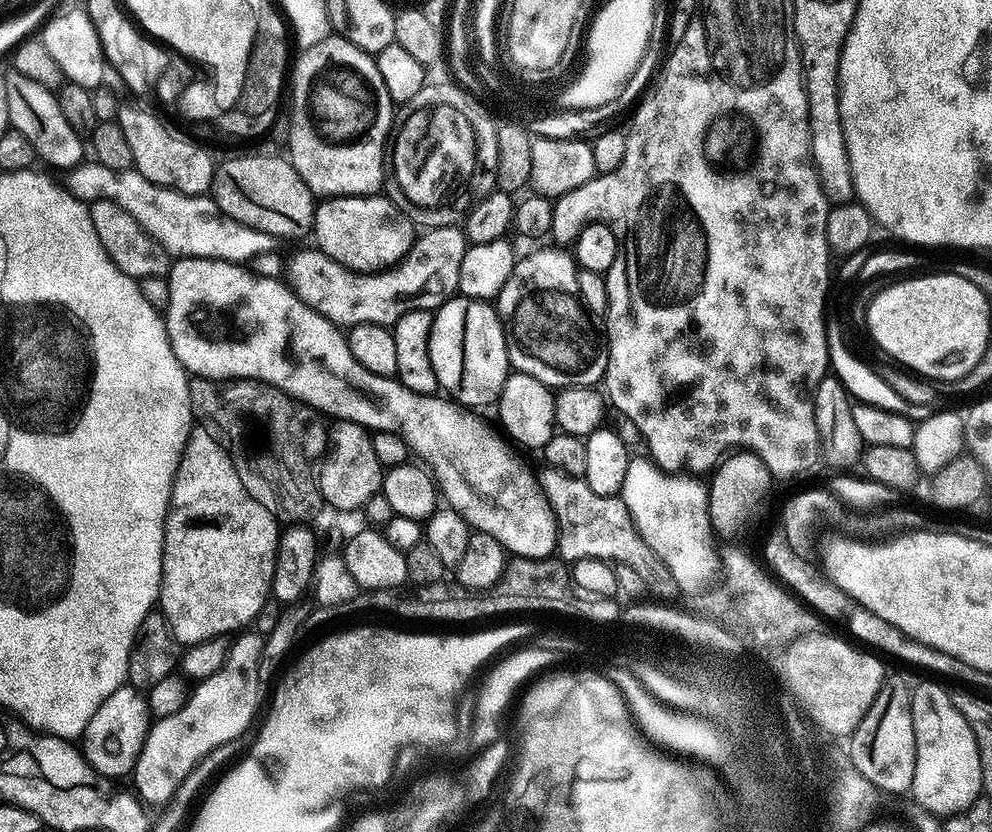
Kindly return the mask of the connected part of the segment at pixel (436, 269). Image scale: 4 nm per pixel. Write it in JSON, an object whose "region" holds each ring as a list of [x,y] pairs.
{"region":[[[444,224],[429,232],[421,231],[413,240],[412,249],[399,262],[381,272],[352,272],[346,266],[334,262],[325,252],[312,250],[309,256],[296,256],[292,261],[287,261],[286,280],[298,299],[341,329],[347,330],[356,324],[391,326],[398,322],[398,318],[402,318],[402,314],[410,314],[410,310],[432,312],[457,295],[458,273],[468,246],[468,237],[465,236],[463,227],[456,225],[455,228],[452,224]]]}

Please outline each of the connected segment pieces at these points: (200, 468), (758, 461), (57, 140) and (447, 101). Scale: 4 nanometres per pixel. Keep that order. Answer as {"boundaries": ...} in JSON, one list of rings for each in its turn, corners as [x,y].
{"boundaries":[[[[201,426],[193,427],[176,471],[172,497],[168,503],[158,608],[166,618],[172,637],[180,646],[202,643],[216,636],[228,636],[247,629],[255,621],[258,610],[269,603],[272,591],[281,529],[275,515],[271,511],[268,513],[252,497],[222,445],[219,439],[208,436]]],[[[736,450],[725,455],[715,465],[711,476],[712,484],[707,485],[708,516],[712,519],[717,537],[732,536],[751,516],[756,516],[763,510],[764,499],[772,488],[774,477],[762,462],[762,458],[747,450]]],[[[15,70],[9,71],[7,78],[9,125],[30,138],[30,146],[34,146],[37,157],[50,167],[71,170],[80,164],[86,156],[86,140],[70,126],[66,114],[62,114],[57,93],[46,86],[38,86],[38,82],[30,82],[30,78]]],[[[432,82],[425,83],[422,90],[418,90],[418,94],[414,94],[414,98],[410,98],[410,102],[403,109],[404,121],[399,121],[398,127],[394,132],[394,139],[390,144],[390,172],[396,175],[396,184],[400,187],[400,192],[413,204],[416,208],[425,208],[428,212],[436,212],[443,206],[447,200],[453,200],[456,203],[456,208],[461,214],[467,214],[472,211],[472,208],[481,200],[490,195],[491,192],[497,191],[496,187],[496,175],[498,174],[498,166],[495,164],[495,160],[498,159],[497,153],[498,145],[497,139],[491,132],[490,119],[493,118],[493,113],[483,108],[479,104],[480,101],[475,95],[472,95],[468,91],[464,91],[459,84],[455,82],[449,82],[449,84],[432,84]]]]}

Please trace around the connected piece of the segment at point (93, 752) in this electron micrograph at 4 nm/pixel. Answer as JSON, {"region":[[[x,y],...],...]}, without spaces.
{"region":[[[131,686],[114,690],[114,694],[94,710],[90,722],[84,727],[82,756],[99,776],[127,777],[149,727],[150,716],[141,693]]]}

